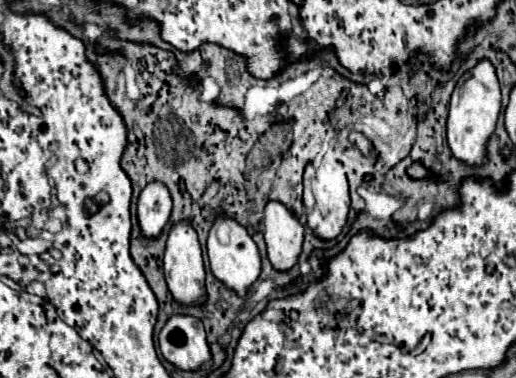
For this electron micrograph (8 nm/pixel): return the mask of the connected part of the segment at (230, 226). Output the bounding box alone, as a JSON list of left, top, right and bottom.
[207,212,261,296]

